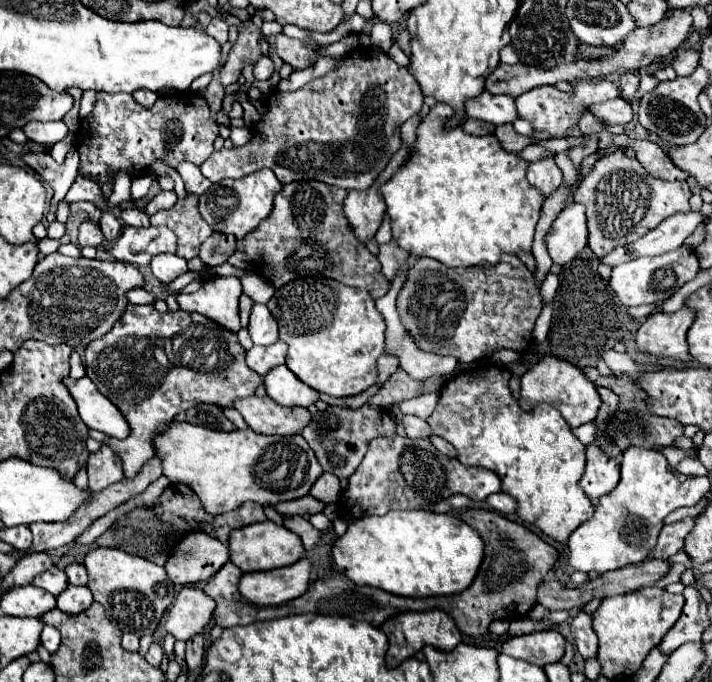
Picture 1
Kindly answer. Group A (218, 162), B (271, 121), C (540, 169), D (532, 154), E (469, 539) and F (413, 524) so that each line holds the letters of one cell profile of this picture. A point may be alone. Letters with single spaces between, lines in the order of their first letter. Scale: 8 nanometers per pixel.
A B
C
D
E F

